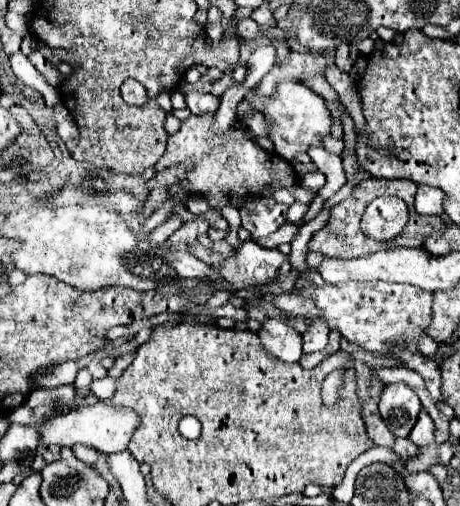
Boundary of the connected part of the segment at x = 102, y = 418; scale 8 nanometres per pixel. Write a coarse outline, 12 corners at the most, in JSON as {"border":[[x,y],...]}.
{"border":[[106,402],[48,418],[40,440],[126,450],[140,418]]}

